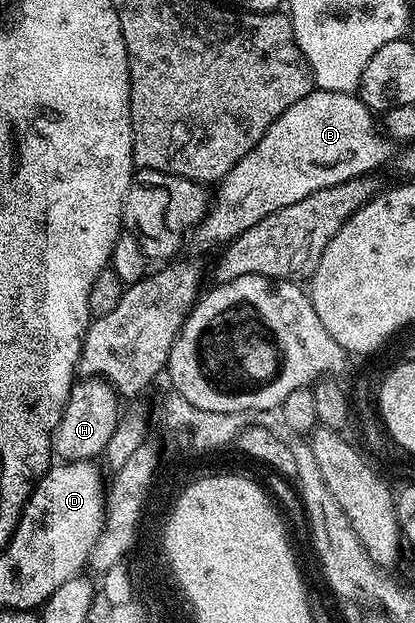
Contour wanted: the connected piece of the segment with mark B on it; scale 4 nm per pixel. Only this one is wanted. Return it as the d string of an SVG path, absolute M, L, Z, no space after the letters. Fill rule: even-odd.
M318 88L298 99L298 103L286 107L286 111L274 119L266 135L262 135L252 150L219 182L220 190L214 193L208 216L194 230L197 243L223 246L242 235L242 231L254 227L254 223L266 219L266 215L274 215L274 211L290 207L290 203L298 203L298 199L306 199L306 195L314 191L346 183L355 177L375 174L379 165L387 166L394 156L394 145L383 132L378 131L377 118L375 121L372 117L375 117L373 110L356 93Z

